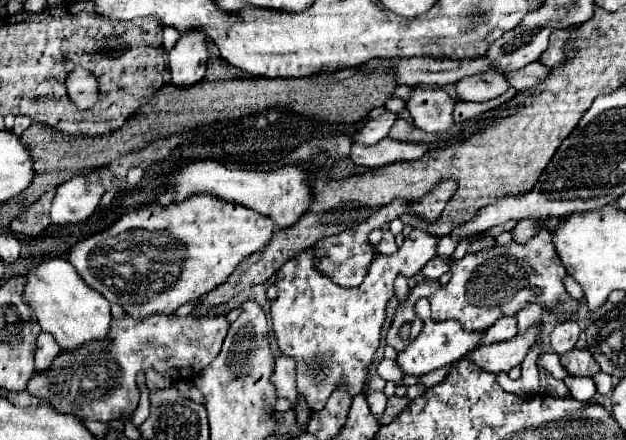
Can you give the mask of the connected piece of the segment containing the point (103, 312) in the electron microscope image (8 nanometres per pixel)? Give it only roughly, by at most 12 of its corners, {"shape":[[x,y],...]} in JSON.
{"shape":[[65,259],[27,275],[25,301],[61,351],[109,339],[111,305]]}

